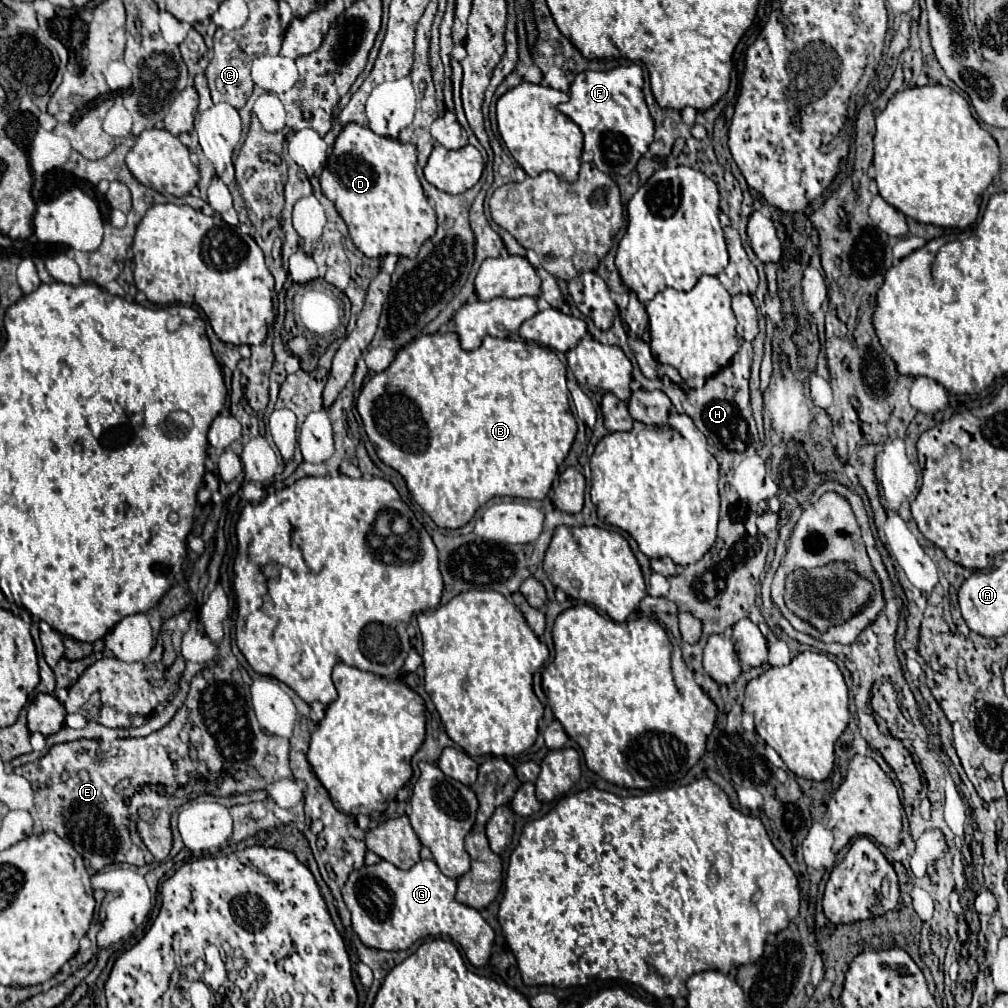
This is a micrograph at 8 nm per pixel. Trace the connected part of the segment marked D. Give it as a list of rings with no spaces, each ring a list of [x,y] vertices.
[[[348,123],[334,143],[334,151],[328,157],[328,163],[320,177],[322,193],[336,205],[338,213],[348,225],[352,243],[366,257],[382,257],[382,255],[398,255],[406,259],[414,259],[424,245],[436,233],[436,213],[430,207],[422,185],[416,175],[416,147],[410,143],[400,143],[390,137],[380,137],[364,125]]]

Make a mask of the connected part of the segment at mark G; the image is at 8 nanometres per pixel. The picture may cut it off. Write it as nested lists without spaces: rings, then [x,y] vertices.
[[[388,861],[364,865],[350,873],[342,889],[344,903],[352,913],[352,927],[366,947],[400,951],[424,937],[450,937],[450,941],[464,949],[466,959],[474,967],[484,967],[490,959],[494,931],[476,909],[460,905],[454,895],[456,879],[446,877],[434,861],[418,861],[408,871],[402,871]]]

